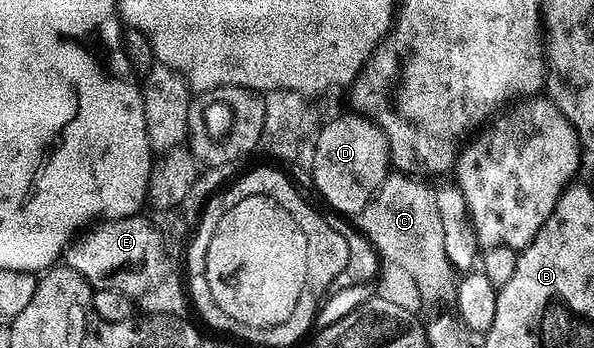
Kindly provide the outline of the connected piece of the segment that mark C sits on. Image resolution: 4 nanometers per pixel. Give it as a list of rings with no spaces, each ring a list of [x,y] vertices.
[[[397,171],[387,176],[376,195],[357,214],[356,225],[376,247],[383,262],[403,265],[407,276],[416,279],[423,299],[442,297],[452,285],[452,266],[444,251],[444,226],[436,211],[436,195],[425,180]]]

